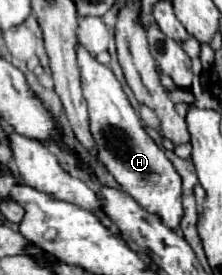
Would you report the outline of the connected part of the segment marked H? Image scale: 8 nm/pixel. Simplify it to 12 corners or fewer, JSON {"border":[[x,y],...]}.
{"border":[[80,43],[98,161],[178,229],[182,181],[112,69]]}

